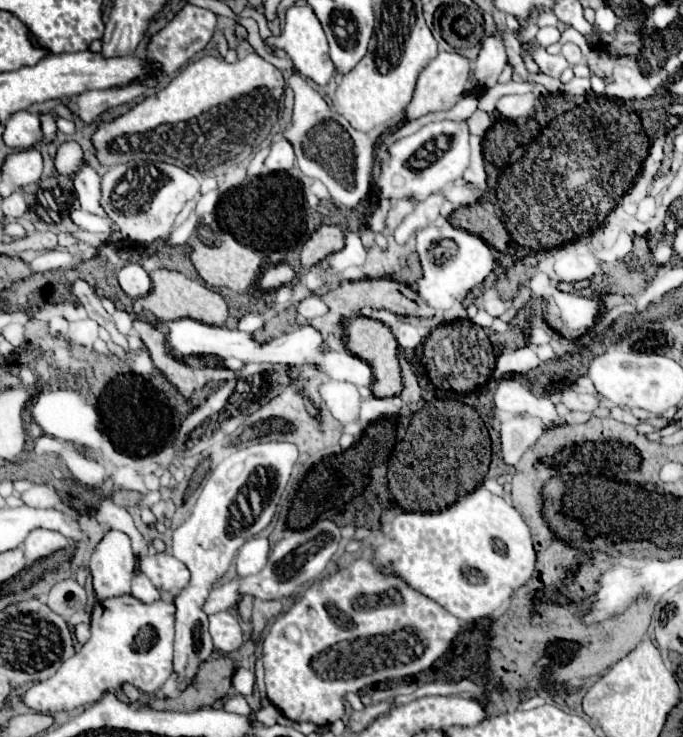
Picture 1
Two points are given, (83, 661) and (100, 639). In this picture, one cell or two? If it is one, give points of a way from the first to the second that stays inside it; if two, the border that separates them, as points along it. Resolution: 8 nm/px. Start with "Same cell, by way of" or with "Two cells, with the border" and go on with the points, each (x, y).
Same cell, by way of (100, 656)

